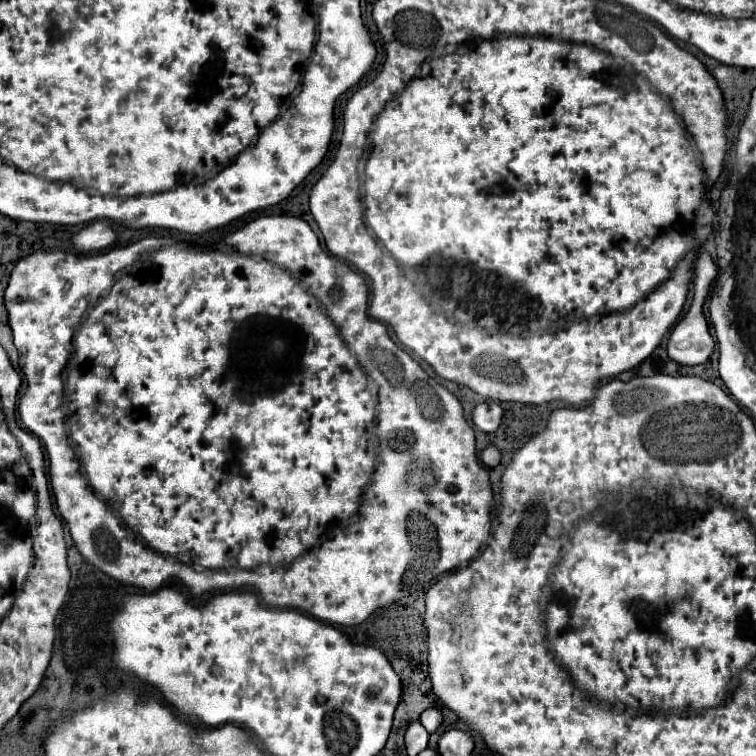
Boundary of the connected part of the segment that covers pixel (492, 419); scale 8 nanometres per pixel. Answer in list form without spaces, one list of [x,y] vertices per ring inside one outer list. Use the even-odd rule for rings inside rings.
[[[482,402],[472,410],[472,422],[482,432],[496,432],[500,426],[502,408],[496,402]]]

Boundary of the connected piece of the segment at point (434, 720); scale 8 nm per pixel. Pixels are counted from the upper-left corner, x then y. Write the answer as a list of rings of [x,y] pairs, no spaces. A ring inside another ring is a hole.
[[[428,708],[428,710],[424,710],[422,716],[420,716],[420,724],[422,724],[430,734],[436,732],[436,730],[440,728],[440,724],[442,724],[442,714],[440,714],[440,710],[438,710],[438,708]]]

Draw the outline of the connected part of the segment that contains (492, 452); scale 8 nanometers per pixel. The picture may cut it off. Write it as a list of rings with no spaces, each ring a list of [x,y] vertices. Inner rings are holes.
[[[488,446],[488,448],[480,454],[480,460],[482,460],[484,466],[494,468],[494,466],[500,464],[500,450],[498,450],[496,446]]]

